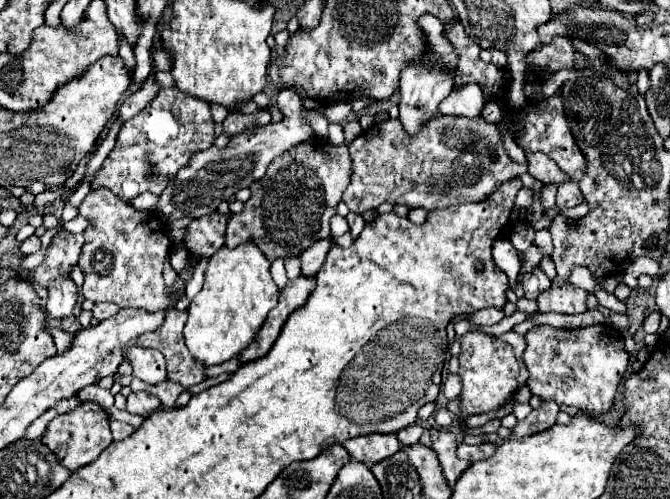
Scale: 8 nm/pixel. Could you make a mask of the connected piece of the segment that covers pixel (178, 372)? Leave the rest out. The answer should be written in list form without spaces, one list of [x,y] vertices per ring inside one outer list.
[[[173,308],[169,310],[169,316],[161,328],[145,336],[139,336],[135,344],[159,350],[167,360],[169,380],[181,384],[183,388],[189,388],[205,380],[205,368],[201,368],[201,364],[193,360],[191,352],[185,346],[183,340],[185,322],[187,322],[187,312],[179,312]]]

